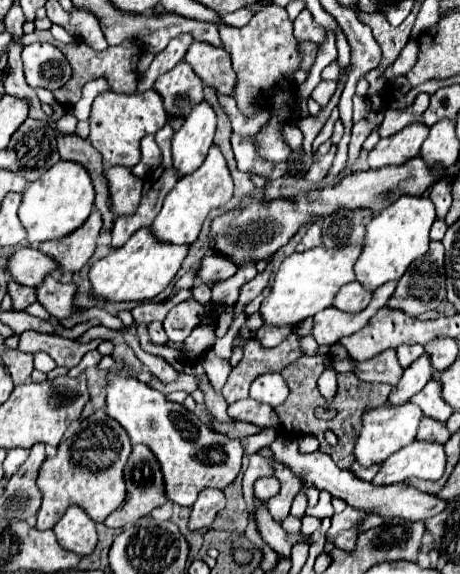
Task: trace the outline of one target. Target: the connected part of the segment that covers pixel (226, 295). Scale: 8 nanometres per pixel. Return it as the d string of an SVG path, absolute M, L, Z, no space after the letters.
M249 263L249 265L241 267L231 279L227 279L227 281L217 283L215 287L211 287L211 299L213 299L213 303L231 307L231 305L237 301L241 287L243 287L247 281L251 281L255 275L257 275L255 263Z

